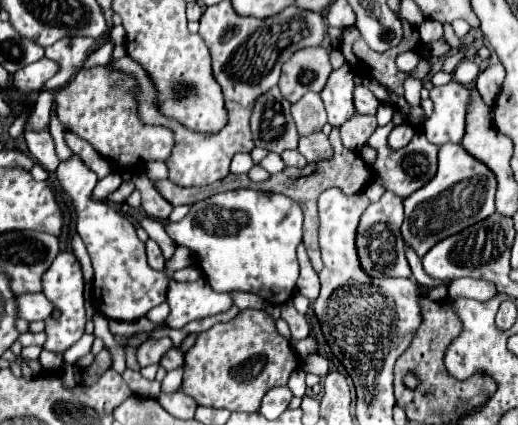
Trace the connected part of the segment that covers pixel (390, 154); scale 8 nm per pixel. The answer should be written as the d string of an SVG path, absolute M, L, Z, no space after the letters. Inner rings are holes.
M385 126L383 128L377 128L371 138L369 138L369 146L377 150L377 160L373 164L373 172L375 172L375 182L381 184L383 188L395 192L397 196L405 198L407 194L413 194L415 190L419 190L425 182L429 182L433 178L433 174L437 172L437 146L431 144L425 136L417 134L411 138L411 142L405 146L405 148L399 148L399 150L393 150L385 144Z

